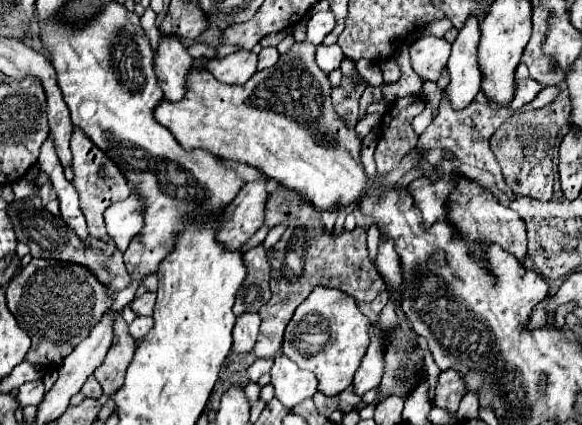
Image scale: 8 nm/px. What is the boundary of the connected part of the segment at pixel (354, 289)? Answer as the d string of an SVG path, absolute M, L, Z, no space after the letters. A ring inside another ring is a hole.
M277 188L275 194L267 200L265 206L267 226L275 226L279 222L289 222L289 228L281 236L281 240L273 246L273 254L269 256L271 264L271 300L259 310L261 328L255 342L257 358L273 358L283 342L283 332L287 322L291 320L295 308L309 296L315 286L339 288L351 294L357 302L371 302L383 288L383 278L369 260L367 252L367 234L363 228L355 228L353 232L343 232L341 236L325 234L321 226L321 214L311 208L299 194L287 188Z

